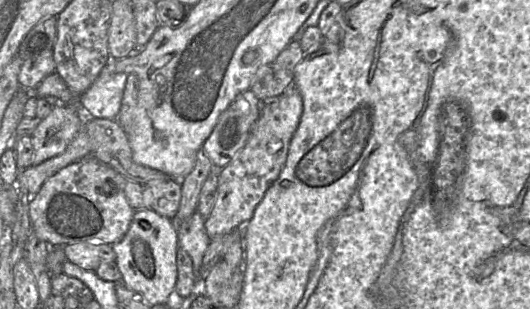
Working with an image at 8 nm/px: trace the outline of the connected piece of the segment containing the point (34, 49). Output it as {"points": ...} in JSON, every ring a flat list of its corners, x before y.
{"points":[[58,16,46,17,38,22,21,42,17,56,23,61,52,52,57,39]]}

